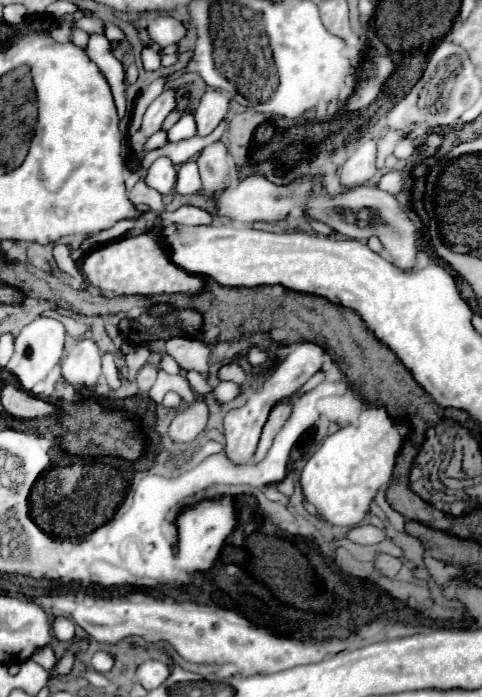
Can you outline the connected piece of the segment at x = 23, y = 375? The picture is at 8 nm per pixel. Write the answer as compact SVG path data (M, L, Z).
M46 316L34 318L30 324L26 324L20 330L20 334L14 340L14 354L12 354L10 362L4 366L4 370L16 378L16 382L22 390L30 392L34 384L44 380L52 372L52 368L58 366L62 348L64 348L64 334L66 334L66 330L62 326L62 322L58 322L54 318L46 318Z

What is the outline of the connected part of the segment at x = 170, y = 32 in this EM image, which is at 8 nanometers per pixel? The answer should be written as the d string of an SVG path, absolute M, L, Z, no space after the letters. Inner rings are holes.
M160 14L156 16L150 26L148 26L148 36L152 38L152 42L156 42L158 46L168 46L168 44L176 44L182 40L182 36L186 34L184 26L172 18L172 16L166 16L166 14Z

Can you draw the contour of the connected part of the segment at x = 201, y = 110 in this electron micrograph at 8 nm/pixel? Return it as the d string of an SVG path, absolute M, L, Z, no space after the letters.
M208 90L194 116L196 116L196 124L198 124L198 134L200 136L208 136L228 114L230 108L230 96L222 90Z

